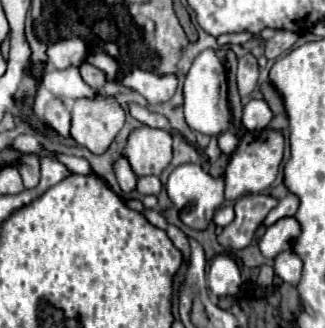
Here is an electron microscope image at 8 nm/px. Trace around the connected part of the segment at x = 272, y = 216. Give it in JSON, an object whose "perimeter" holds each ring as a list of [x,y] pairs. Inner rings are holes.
{"perimeter":[[[290,192],[286,198],[282,198],[282,200],[278,202],[276,208],[272,208],[272,210],[268,212],[268,216],[264,218],[264,224],[270,226],[270,224],[274,224],[274,220],[278,220],[278,218],[282,218],[282,216],[294,216],[296,210],[298,210],[298,202],[300,202],[298,196]]]}

